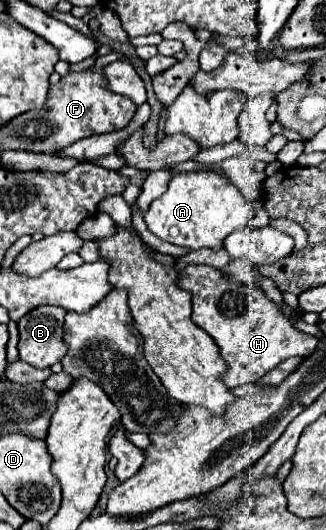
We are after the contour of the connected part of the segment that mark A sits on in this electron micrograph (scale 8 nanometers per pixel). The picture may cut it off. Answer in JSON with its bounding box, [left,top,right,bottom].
[145,171,251,251]

